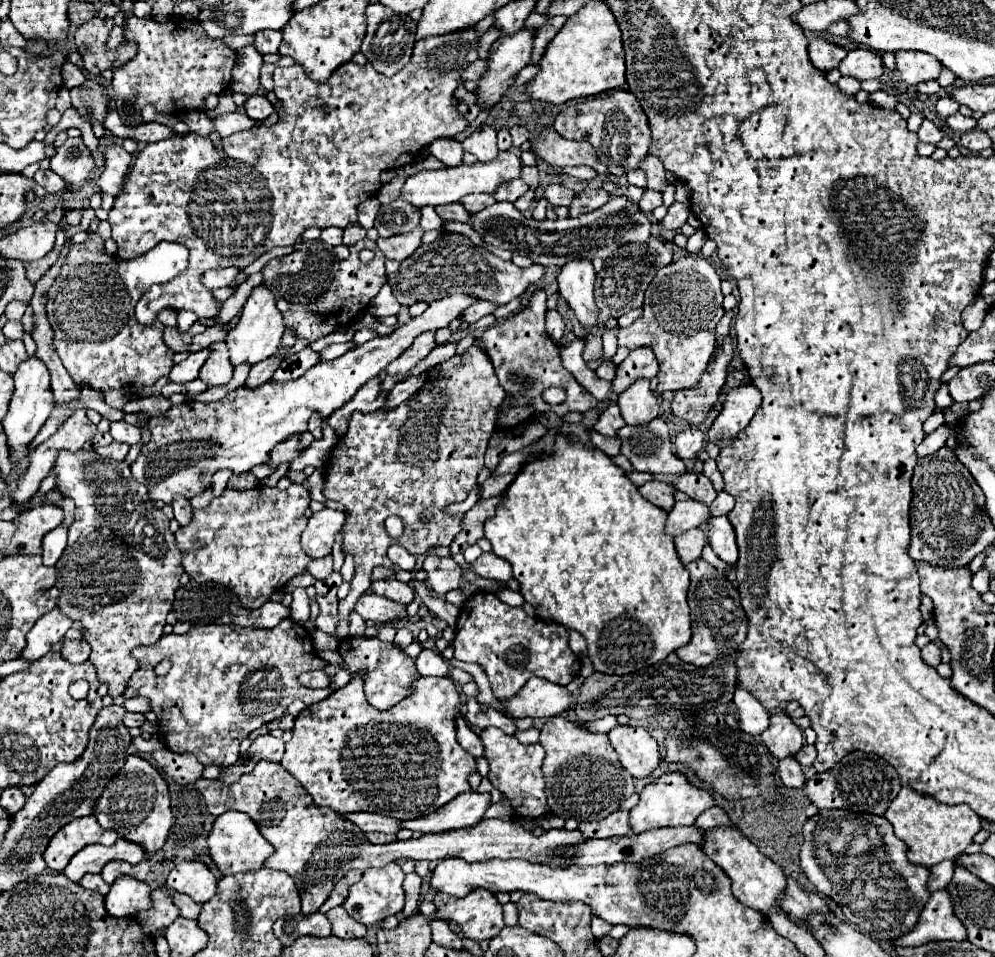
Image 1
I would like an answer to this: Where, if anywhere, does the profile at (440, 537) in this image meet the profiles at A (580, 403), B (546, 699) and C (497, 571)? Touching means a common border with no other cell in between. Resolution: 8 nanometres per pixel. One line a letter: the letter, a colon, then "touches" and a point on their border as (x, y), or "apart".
A: touches (488, 358)
B: apart
C: apart

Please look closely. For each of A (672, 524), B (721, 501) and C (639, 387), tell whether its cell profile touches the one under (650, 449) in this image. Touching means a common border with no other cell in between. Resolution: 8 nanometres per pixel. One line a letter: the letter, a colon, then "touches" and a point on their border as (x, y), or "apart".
A: apart
B: apart
C: touches (649, 422)

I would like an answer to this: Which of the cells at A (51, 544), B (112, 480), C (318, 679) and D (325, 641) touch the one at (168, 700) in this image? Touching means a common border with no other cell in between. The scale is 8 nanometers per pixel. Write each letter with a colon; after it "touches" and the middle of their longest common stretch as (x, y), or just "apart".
A: apart
B: touches (136, 661)
C: touches (306, 685)
D: touches (312, 643)

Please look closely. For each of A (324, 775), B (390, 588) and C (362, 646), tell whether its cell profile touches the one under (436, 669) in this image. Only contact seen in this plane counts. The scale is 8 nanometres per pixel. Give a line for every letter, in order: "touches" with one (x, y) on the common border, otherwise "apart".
A: touches (433, 676)
B: apart
C: touches (416, 668)

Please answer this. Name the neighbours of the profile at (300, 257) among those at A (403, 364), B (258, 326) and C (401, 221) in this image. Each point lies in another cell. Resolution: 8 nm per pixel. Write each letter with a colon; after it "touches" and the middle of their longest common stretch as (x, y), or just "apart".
A: apart
B: touches (270, 290)
C: apart

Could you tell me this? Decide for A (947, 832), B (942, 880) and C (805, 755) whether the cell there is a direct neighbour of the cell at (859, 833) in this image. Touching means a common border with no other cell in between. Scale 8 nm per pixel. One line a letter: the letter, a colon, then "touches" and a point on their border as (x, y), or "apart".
A: touches (905, 844)
B: touches (926, 882)
C: apart

